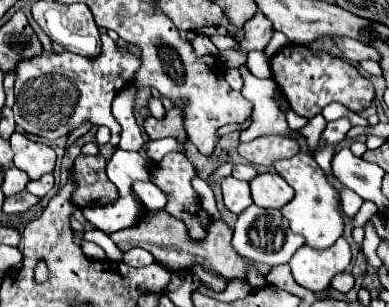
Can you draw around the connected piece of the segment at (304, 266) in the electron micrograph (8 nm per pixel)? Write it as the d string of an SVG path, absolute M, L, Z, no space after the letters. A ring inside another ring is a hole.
M341 237L329 249L317 251L307 245L299 247L291 257L291 273L295 281L309 291L325 291L337 273L347 271L351 263L349 243Z

